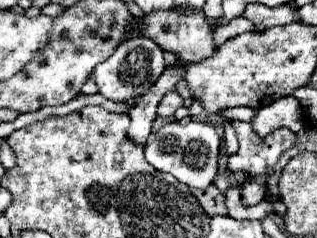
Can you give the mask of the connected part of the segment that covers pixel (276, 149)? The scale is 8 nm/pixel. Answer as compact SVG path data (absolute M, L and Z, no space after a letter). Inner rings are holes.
M231 121L231 125L239 139L239 151L229 157L229 171L245 171L249 177L271 175L271 169L281 153L291 149L297 141L297 135L285 127L273 131L265 139L259 139L251 123Z

